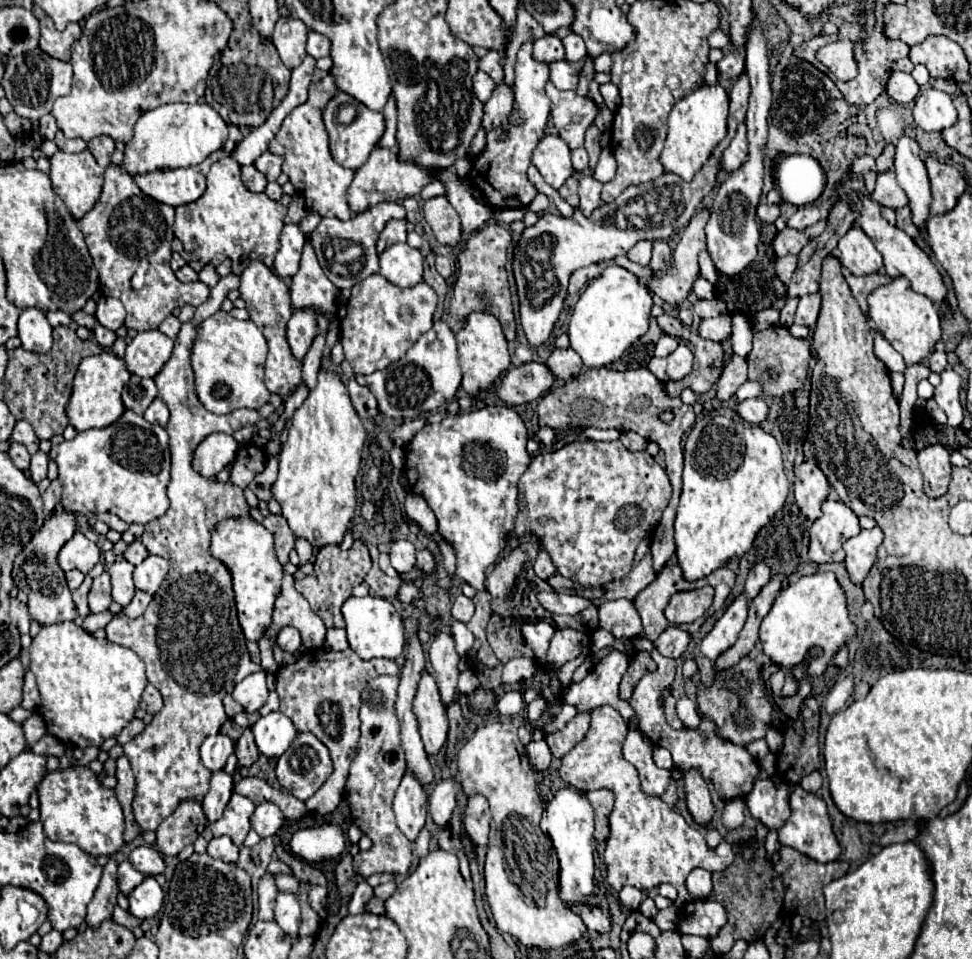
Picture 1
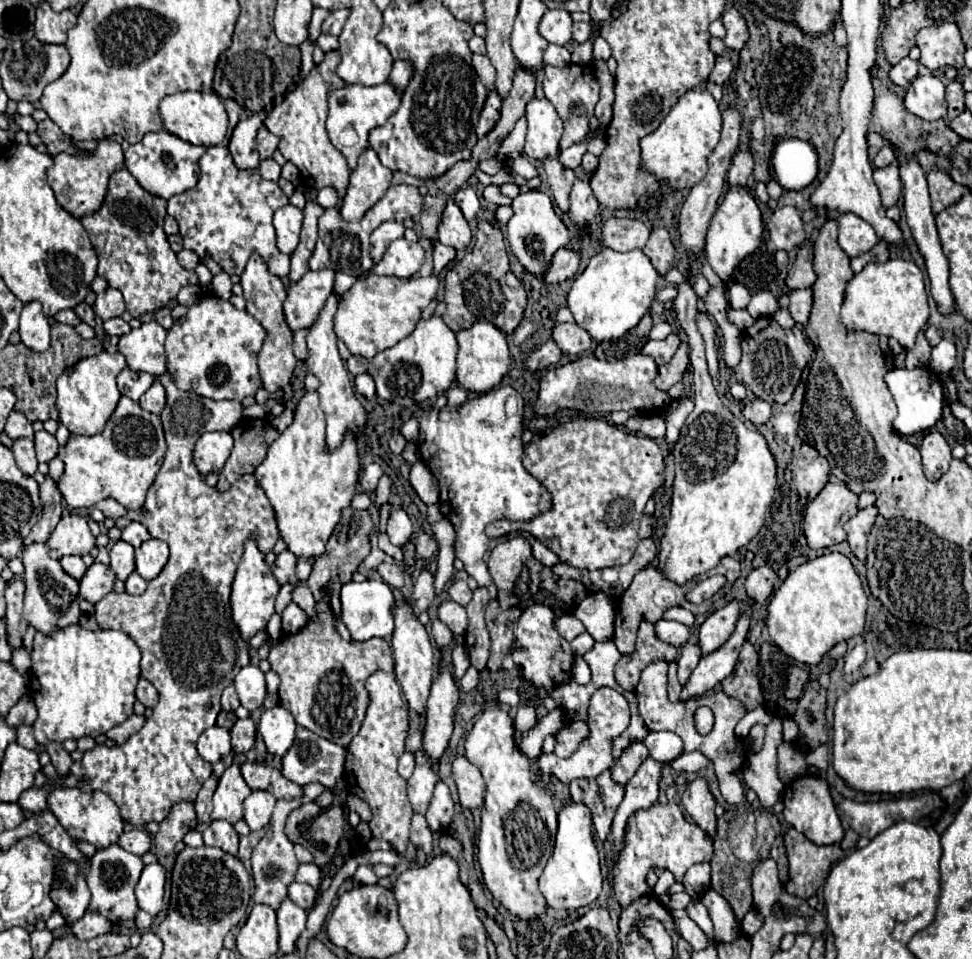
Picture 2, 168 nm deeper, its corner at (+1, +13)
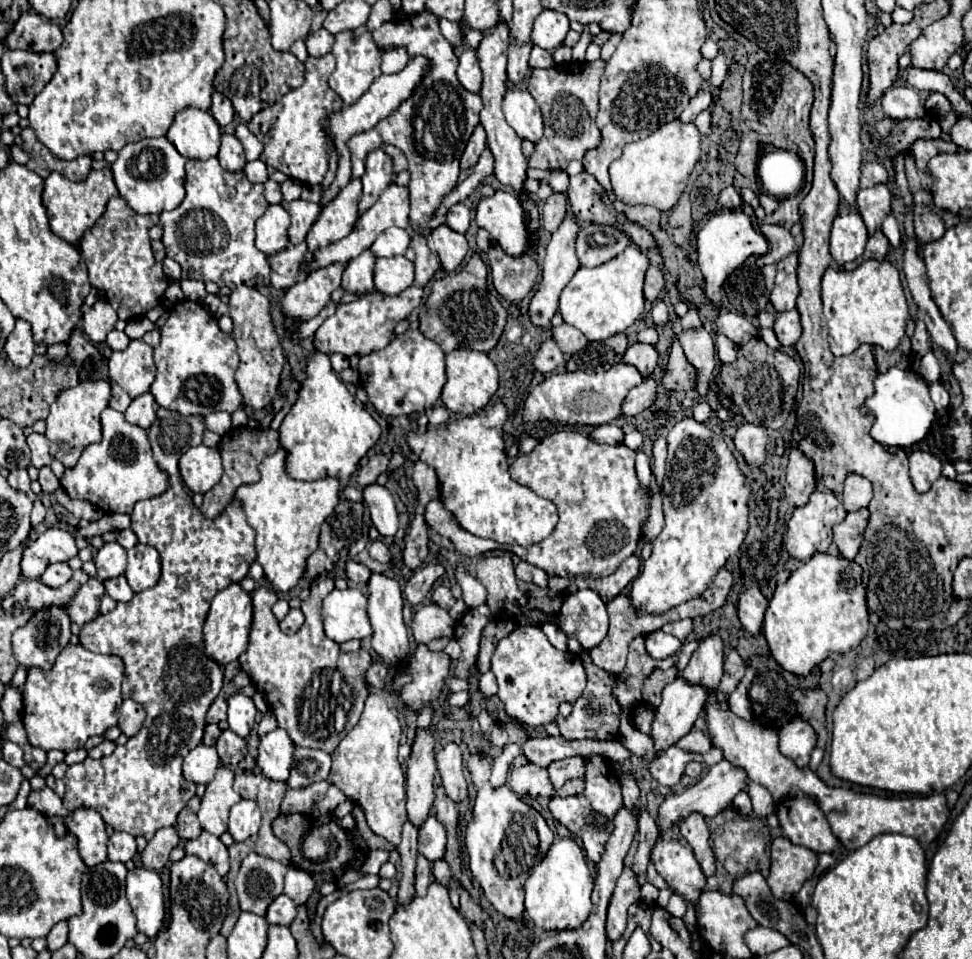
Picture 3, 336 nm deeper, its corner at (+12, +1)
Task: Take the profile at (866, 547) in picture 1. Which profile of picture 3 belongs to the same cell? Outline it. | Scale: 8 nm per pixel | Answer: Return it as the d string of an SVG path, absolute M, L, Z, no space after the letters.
M860 508L856 512L848 512L846 520L834 526L834 542L838 544L838 550L844 558L854 560L854 556L860 548L868 518L870 518L868 508Z

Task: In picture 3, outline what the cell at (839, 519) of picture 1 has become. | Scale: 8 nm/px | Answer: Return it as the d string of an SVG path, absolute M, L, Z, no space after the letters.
M814 490L810 496L810 502L806 506L796 508L792 518L788 520L788 534L784 540L788 554L796 560L810 560L810 556L814 556L814 552L826 552L832 542L832 528L834 528L834 524L842 522L844 516L846 516L846 510L842 506L842 502L830 490L826 490L826 492Z

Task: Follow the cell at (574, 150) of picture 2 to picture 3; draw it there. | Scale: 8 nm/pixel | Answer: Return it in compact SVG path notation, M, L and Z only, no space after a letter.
M554 170L552 176L546 180L546 184L550 184L554 192L566 192L566 188L568 188L568 174L564 170Z

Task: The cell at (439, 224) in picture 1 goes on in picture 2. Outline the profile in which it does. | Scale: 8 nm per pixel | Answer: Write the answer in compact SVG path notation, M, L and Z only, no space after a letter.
M449 198L443 210L443 218L439 224L439 242L453 248L465 248L471 240L471 230L467 220L463 218L461 208Z

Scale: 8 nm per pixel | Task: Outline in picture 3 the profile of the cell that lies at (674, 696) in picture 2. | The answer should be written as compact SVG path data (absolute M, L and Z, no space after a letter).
M676 666L668 668L668 670L660 670L656 668L646 680L644 680L644 686L642 686L642 700L650 706L650 708L656 708L660 704L660 696L662 696L662 690L666 684L674 682L678 678L678 670Z

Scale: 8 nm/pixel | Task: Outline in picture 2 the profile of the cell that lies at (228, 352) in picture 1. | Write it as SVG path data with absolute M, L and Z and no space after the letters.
M201 296L189 312L179 318L167 332L165 340L165 352L167 352L167 370L173 374L175 384L181 390L195 392L205 398L213 400L243 400L245 396L255 396L255 392L261 388L259 378L259 366L257 366L257 354L265 342L265 328L247 312L237 310L231 302L217 298L217 296Z

